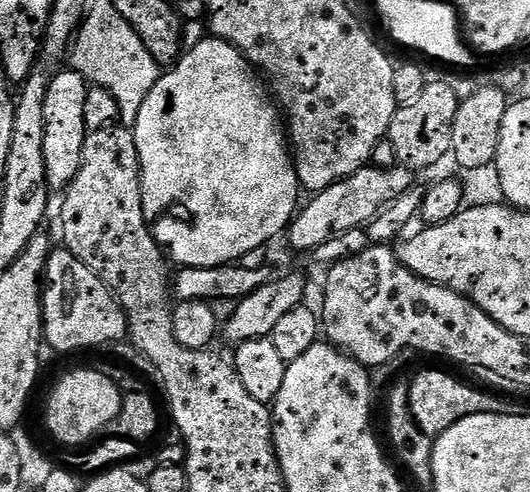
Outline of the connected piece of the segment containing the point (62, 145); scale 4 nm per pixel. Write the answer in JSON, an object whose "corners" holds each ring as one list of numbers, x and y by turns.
{"corners":[[73,69,59,70,48,85,48,97,44,97,44,165,46,181,51,188,69,187,82,168,88,134,86,102,90,99,89,90,84,76]]}

